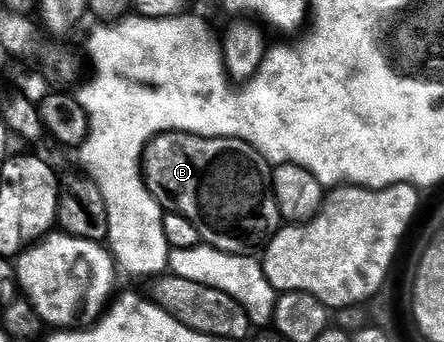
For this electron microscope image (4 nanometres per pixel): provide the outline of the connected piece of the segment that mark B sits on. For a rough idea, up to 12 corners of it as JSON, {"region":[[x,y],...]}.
{"region":[[164,131],[141,178],[204,244],[250,256],[284,226],[272,164]]}

